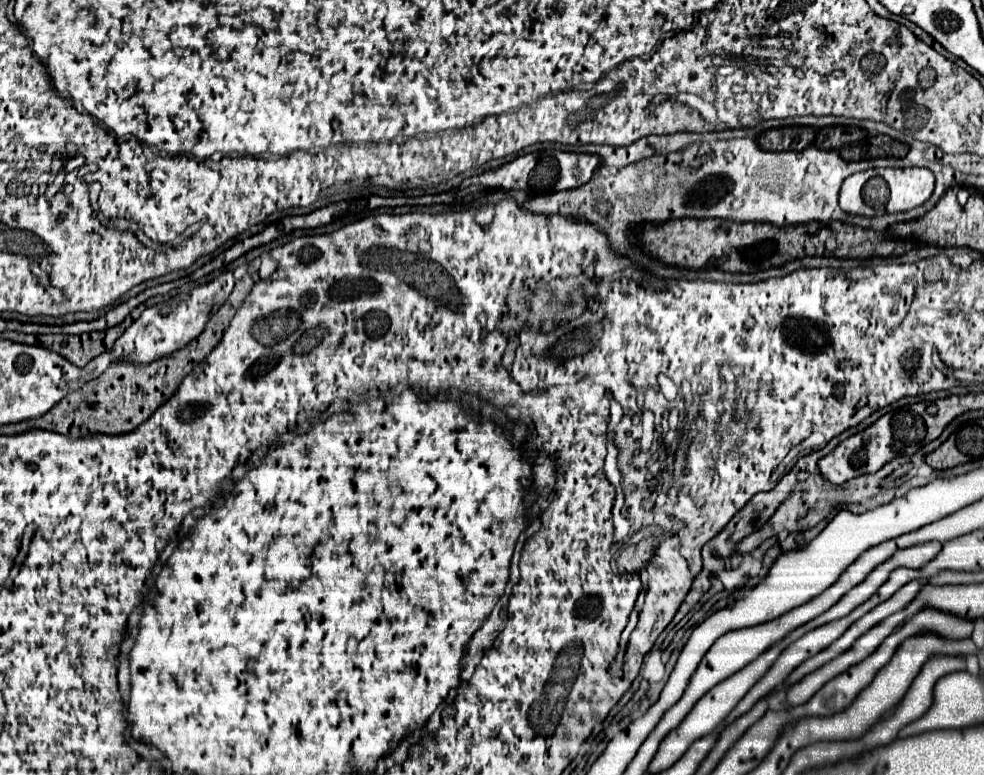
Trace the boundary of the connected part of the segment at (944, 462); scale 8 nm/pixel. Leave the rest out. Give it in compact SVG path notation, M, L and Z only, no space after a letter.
M944 441L936 451L932 451L932 453L926 455L926 463L932 469L948 469L948 467L960 465L964 461L962 461L962 453L958 451L958 447L954 443Z

